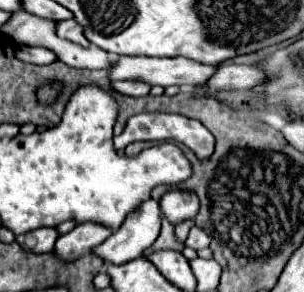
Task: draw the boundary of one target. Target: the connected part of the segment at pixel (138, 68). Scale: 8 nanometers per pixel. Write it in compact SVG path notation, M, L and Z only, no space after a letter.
M123 56L111 68L111 80L145 80L151 86L203 86L215 74L213 64L199 64L191 58L145 58Z

